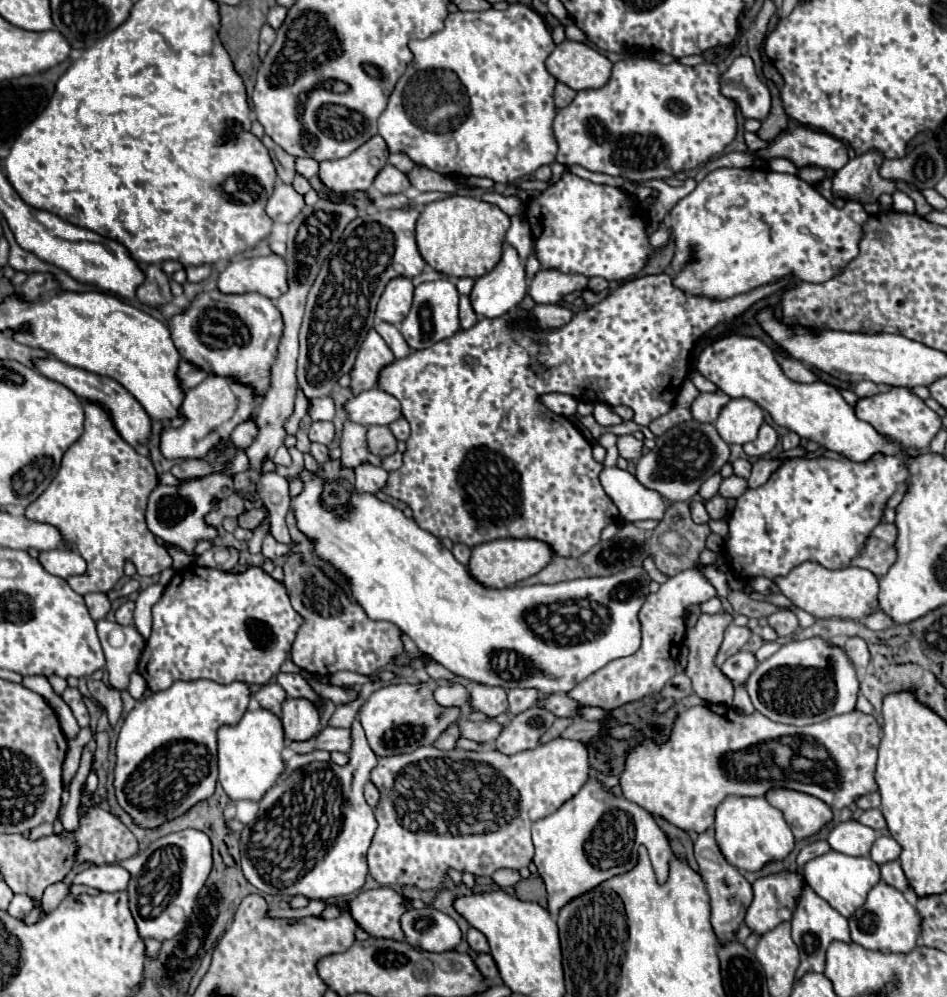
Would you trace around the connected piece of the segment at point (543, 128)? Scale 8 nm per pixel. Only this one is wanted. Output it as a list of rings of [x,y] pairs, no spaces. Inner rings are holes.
[[[519,3],[509,5],[507,9],[485,9],[485,11],[473,11],[473,13],[455,11],[455,13],[449,13],[449,17],[445,19],[443,31],[433,33],[431,37],[421,39],[421,41],[411,41],[409,49],[415,57],[413,65],[399,77],[399,81],[389,97],[387,109],[379,117],[379,135],[385,139],[391,153],[405,153],[417,165],[423,165],[441,175],[487,177],[487,179],[493,179],[495,183],[505,183],[505,185],[511,185],[521,177],[533,175],[543,165],[553,165],[555,155],[557,155],[557,141],[553,137],[553,119],[557,115],[557,107],[553,103],[553,89],[555,89],[557,79],[547,73],[545,59],[549,57],[549,53],[553,53],[555,45],[553,45],[551,33],[547,31],[539,13],[535,13],[531,7],[519,5]],[[457,115],[467,115],[459,127],[457,127]]]

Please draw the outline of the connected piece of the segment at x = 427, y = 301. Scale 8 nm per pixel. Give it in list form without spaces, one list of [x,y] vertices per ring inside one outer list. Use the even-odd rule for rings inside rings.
[[[437,279],[431,283],[417,285],[411,311],[399,327],[407,345],[415,351],[421,351],[421,349],[435,345],[441,339],[451,337],[459,329],[461,329],[461,325],[459,325],[459,293],[455,289],[455,283],[449,279]]]

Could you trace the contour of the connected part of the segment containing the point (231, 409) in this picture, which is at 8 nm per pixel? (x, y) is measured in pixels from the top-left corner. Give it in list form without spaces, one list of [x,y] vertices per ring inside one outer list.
[[[207,377],[201,385],[187,389],[179,417],[183,419],[183,425],[173,427],[171,423],[165,423],[161,431],[161,453],[165,459],[201,459],[205,457],[221,439],[227,439],[233,429],[249,419],[255,411],[255,407],[261,403],[261,397],[257,397],[249,387],[235,383],[229,377]]]

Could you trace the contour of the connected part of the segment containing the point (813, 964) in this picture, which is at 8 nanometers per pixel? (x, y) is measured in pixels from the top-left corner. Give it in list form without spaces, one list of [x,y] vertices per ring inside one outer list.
[[[803,883],[801,895],[797,899],[797,907],[791,917],[791,937],[801,953],[801,965],[797,969],[797,979],[801,975],[805,975],[807,971],[821,973],[825,969],[825,951],[831,941],[835,941],[835,939],[851,941],[847,919],[841,913],[837,913],[825,899],[821,899],[807,883]]]

